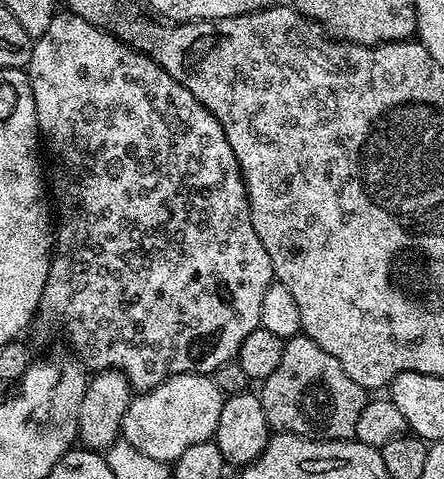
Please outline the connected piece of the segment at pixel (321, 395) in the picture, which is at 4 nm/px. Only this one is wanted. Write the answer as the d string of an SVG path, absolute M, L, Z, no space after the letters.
M305 335L292 337L284 344L281 363L277 363L273 375L262 381L261 389L268 426L280 433L310 437L312 441L354 438L357 418L369 400L368 390L353 383L341 363Z

